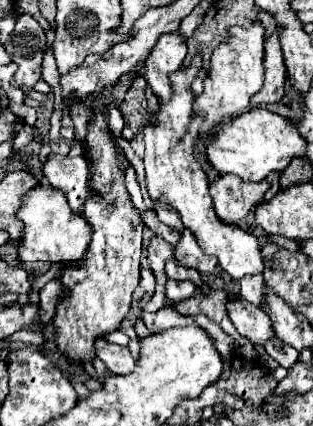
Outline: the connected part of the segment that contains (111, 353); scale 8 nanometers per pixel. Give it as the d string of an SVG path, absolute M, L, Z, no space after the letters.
M103 338L97 340L95 348L97 348L97 358L105 362L105 366L109 368L111 374L125 376L125 374L129 374L135 368L135 360L131 358L129 348L111 344L111 342L103 340Z

